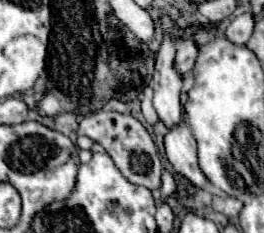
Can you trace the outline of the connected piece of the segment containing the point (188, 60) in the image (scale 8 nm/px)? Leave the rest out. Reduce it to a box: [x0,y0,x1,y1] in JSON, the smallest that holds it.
[175,38,197,76]

